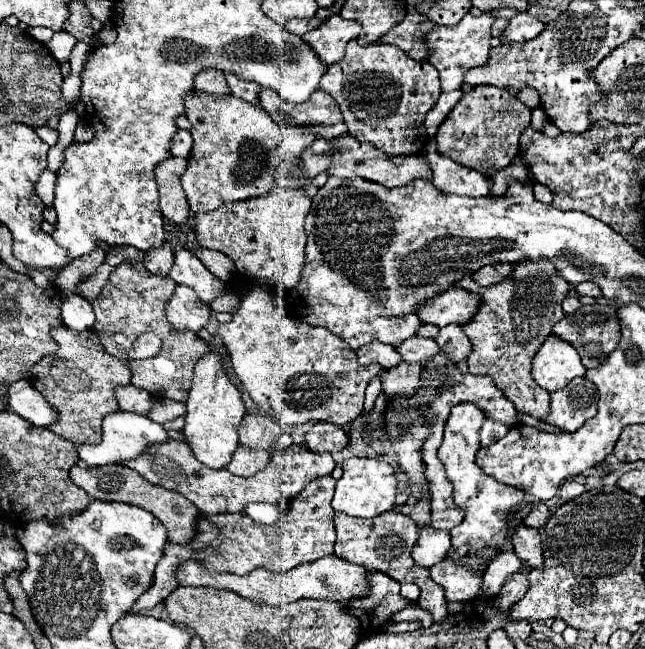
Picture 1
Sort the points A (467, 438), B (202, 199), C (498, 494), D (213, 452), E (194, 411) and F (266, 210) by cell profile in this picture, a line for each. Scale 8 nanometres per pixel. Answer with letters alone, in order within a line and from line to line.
A C
B
D E
F

